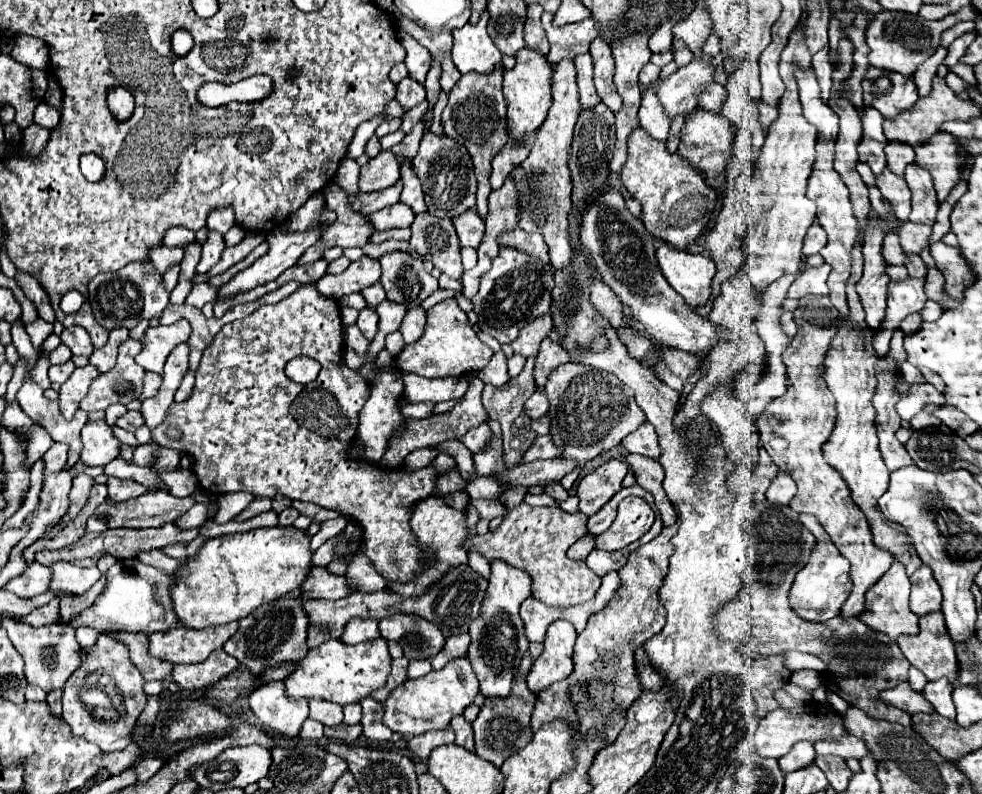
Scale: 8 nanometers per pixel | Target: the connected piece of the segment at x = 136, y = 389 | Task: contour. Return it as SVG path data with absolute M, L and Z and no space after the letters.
M126 340L118 348L118 360L116 366L100 374L92 386L90 392L84 396L80 410L91 412L88 421L105 418L105 411L110 404L128 404L136 400L142 392L142 380L144 380L144 368L134 362L134 356L140 352L142 344L136 340Z

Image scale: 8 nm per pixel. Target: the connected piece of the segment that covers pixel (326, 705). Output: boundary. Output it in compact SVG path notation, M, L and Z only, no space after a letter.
M310 700L310 718L324 726L342 724L342 706L326 700Z

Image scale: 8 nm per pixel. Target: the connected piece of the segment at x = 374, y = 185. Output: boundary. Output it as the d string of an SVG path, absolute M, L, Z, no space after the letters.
M380 152L366 166L360 168L358 186L362 192L376 192L394 186L398 178L400 178L400 168L396 156L392 152Z

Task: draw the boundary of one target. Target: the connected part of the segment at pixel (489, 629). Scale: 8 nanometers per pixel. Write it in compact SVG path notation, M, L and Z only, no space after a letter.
M494 560L490 564L492 576L482 600L482 608L476 620L470 622L468 634L472 636L472 644L468 648L466 658L472 664L476 678L480 680L480 704L492 704L494 698L506 698L512 688L512 680L518 674L522 656L528 652L528 640L524 636L524 624L518 614L520 604L532 594L532 580L524 570L502 564Z

